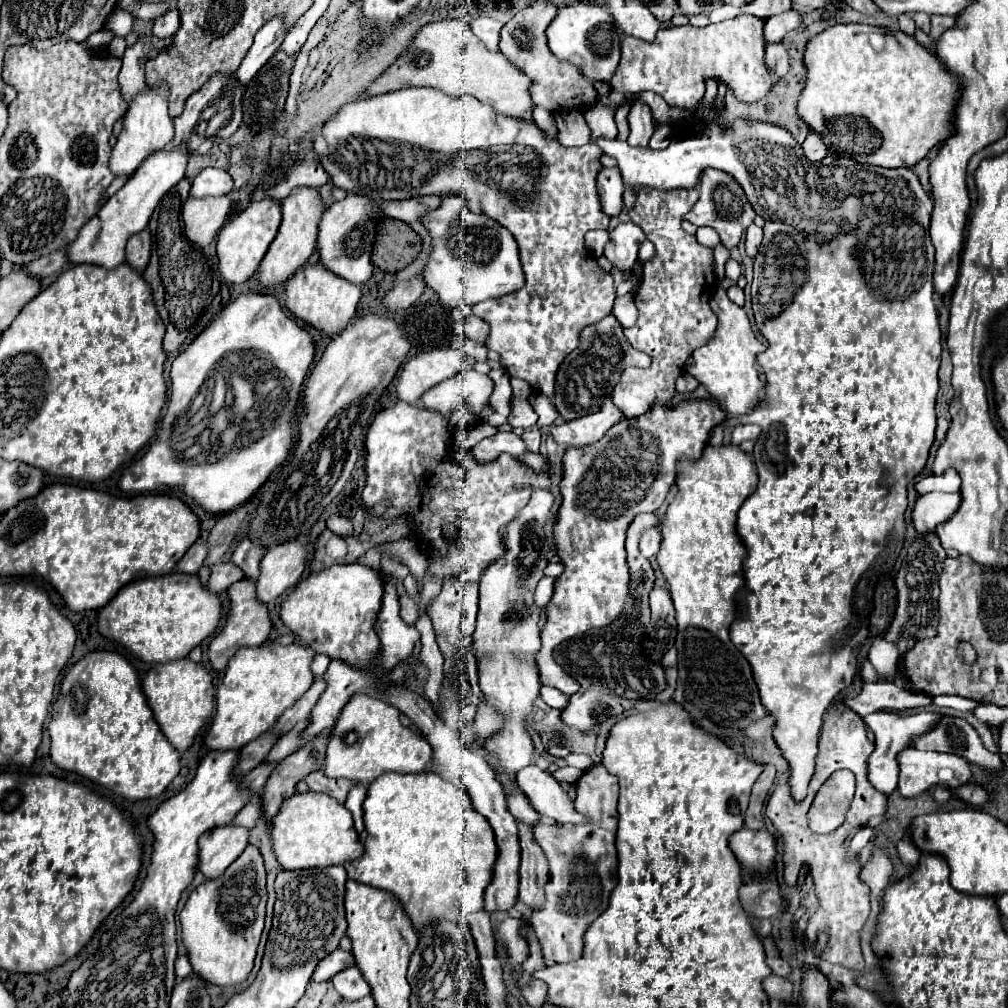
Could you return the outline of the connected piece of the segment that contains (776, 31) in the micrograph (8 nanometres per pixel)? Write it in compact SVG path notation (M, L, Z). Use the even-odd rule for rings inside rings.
M787 11L787 13L779 13L775 17L769 17L765 21L765 41L781 41L791 29L797 29L799 25L803 25L803 17L797 11Z

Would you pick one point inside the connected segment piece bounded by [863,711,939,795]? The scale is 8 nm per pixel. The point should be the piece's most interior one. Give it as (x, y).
(893, 733)

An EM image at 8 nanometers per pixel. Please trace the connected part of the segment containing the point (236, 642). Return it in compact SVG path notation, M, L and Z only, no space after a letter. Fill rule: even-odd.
M243 579L235 585L231 585L227 591L229 591L229 597L231 597L229 619L227 619L223 631L209 643L209 661L211 661L213 669L217 669L217 671L227 667L227 659L235 653L233 649L263 645L269 639L269 633L271 633L271 627L273 627L267 605L263 605L263 601L259 601L259 597L255 593L255 581L253 579Z

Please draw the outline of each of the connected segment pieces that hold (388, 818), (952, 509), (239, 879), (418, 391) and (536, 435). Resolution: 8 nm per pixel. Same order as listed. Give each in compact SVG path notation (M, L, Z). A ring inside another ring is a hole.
M431 771L417 775L383 773L369 785L363 807L369 835L363 857L345 863L351 879L393 893L413 927L423 929L441 919L451 919L455 909L463 905L465 875L475 875L471 863L477 859L477 911L481 909L499 849L491 825L471 807L465 787L457 787Z
M927 493L921 495L913 509L917 533L935 531L943 521L951 519L961 505L961 493Z
M247 845L221 877L207 879L191 891L179 919L189 961L199 977L215 985L237 985L247 979L263 931L265 903L265 865L257 845Z
M435 349L419 353L403 365L397 381L397 395L405 403L415 403L423 393L437 383L461 373L465 369L463 355L457 349Z
M533 425L531 429L527 429L523 433L523 441L527 443L529 451L539 451L539 443L541 443L541 427Z

